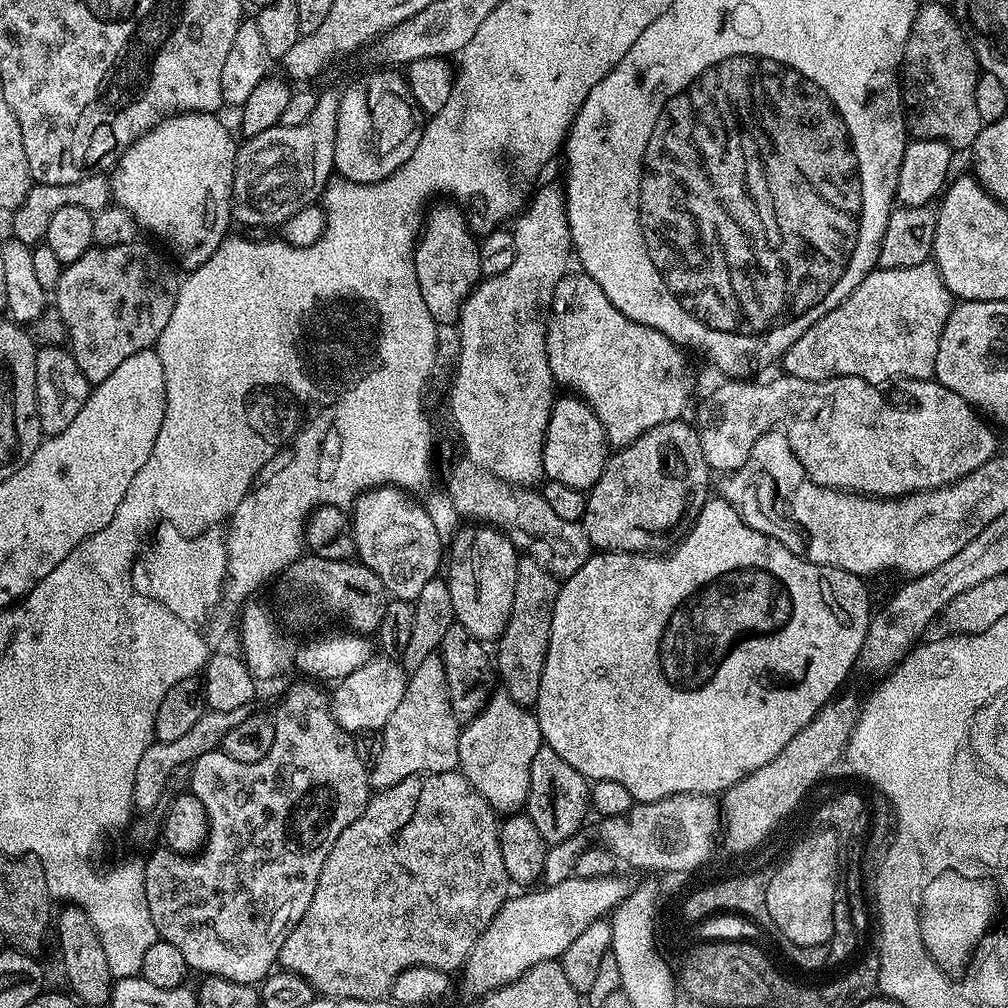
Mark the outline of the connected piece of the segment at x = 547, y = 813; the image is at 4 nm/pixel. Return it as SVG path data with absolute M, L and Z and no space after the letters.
M542 746L538 754L534 754L534 766L530 766L530 794L526 805L526 814L538 826L538 834L542 834L544 843L551 846L566 838L577 835L584 824L584 815L589 815L588 798L589 781L566 758L554 754L554 750Z

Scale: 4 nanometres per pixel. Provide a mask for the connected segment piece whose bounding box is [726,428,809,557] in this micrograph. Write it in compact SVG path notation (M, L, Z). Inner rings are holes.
M771 428L762 436L748 455L748 461L736 469L734 478L728 484L727 499L740 509L740 516L754 530L767 536L773 536L786 550L802 557L808 555L809 530L804 522L794 518L794 502L802 482L800 460L788 441L788 435L780 428Z

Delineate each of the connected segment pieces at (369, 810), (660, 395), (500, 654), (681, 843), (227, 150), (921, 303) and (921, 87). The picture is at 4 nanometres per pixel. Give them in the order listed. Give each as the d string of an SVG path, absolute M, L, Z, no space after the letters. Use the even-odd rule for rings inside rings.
M459 771L425 772L419 776L411 776L389 788L379 789L369 799L364 813L342 834L338 834L338 842L330 850L326 862L322 866L322 874L318 878L318 886L314 890L314 898L302 914L298 926L286 938L280 951L278 961L281 969L297 972L312 984L313 989L321 997L333 1000L378 1000L389 995L394 978L402 974L402 970L414 966L430 966L434 970L452 974L454 970L463 969L468 960L470 950L474 950L474 942L478 942L480 933L490 926L490 922L498 914L498 910L510 899L510 881L506 874L506 865L502 862L500 849L500 824L498 813L491 808L470 786L470 782Z
M569 270L558 286L554 286L546 334L546 354L552 379L557 385L565 384L591 408L604 428L609 445L632 444L646 434L646 430L685 415L684 407L692 396L692 376L688 373L688 360L680 352L683 351L658 330L626 318L626 314L606 298L602 286L584 271Z
M535 558L517 559L514 606L504 632L498 637L496 652L494 648L494 668L502 688L504 684L506 695L527 709L535 705L538 686L542 686L542 666L546 662L550 642L550 622L554 618L554 602L559 593L557 577L550 575Z
M680 792L676 796L667 796L645 804L633 803L632 809L624 816L606 816L599 821L599 843L616 855L617 861L629 864L632 868L641 868L644 872L681 872L692 874L695 868L700 868L712 856L712 851L718 848L718 833L722 828L722 808L716 804L711 795L703 792Z
M182 112L172 114L167 118L161 119L159 123L149 129L148 132L140 136L116 161L110 172L110 196L119 207L131 214L132 219L136 221L141 229L153 232L162 243L168 244L170 251L176 255L175 263L181 264L184 270L191 270L202 266L214 253L225 243L224 235L228 232L228 224L233 223L232 218L232 179L235 177L237 141L232 141L232 136L228 133L226 125L220 121L219 115L210 112Z
M935 263L905 268L877 267L834 310L797 338L782 357L783 371L803 380L833 380L836 376L857 376L868 384L884 386L895 376L928 382L936 375L938 342L954 307L952 291L946 286Z
M940 2L921 3L911 26L911 34L904 44L900 71L901 103L909 135L913 139L944 140L954 148L971 147L984 125L979 117L978 106L975 105L975 87L979 73L976 51L955 13Z

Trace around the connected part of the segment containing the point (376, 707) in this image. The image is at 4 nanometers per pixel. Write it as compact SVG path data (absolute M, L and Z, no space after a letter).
M373 658L366 662L354 674L339 681L335 685L336 693L331 693L330 707L332 717L350 733L358 733L362 730L383 729L384 723L398 710L398 702L402 702L406 673L399 663L392 660L379 660Z

